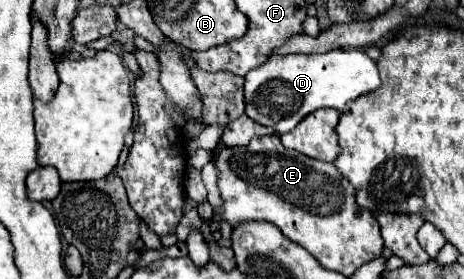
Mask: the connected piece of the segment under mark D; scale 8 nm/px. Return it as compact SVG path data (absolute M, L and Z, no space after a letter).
M333 49L331 53L315 55L271 55L261 67L245 75L245 113L255 123L273 127L281 135L321 107L333 107L343 113L349 101L375 91L379 85L381 79L375 61L359 49Z

